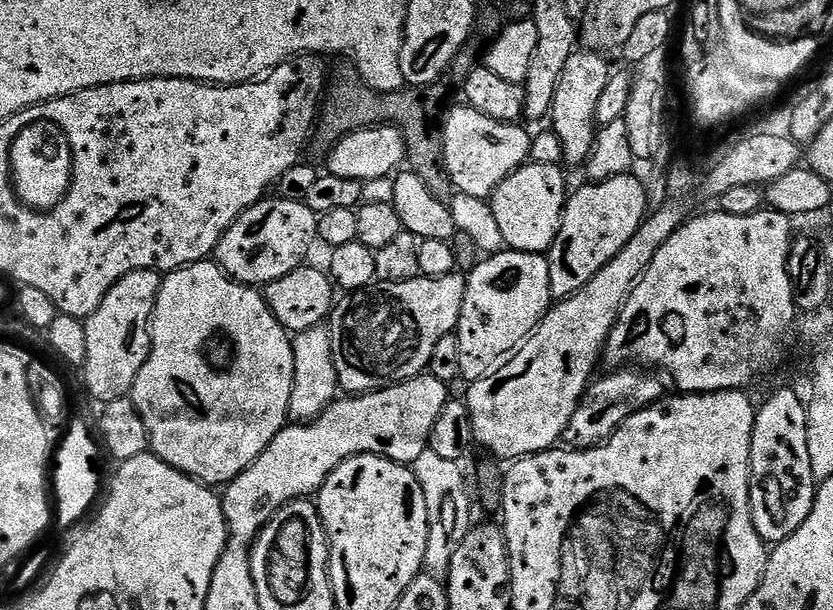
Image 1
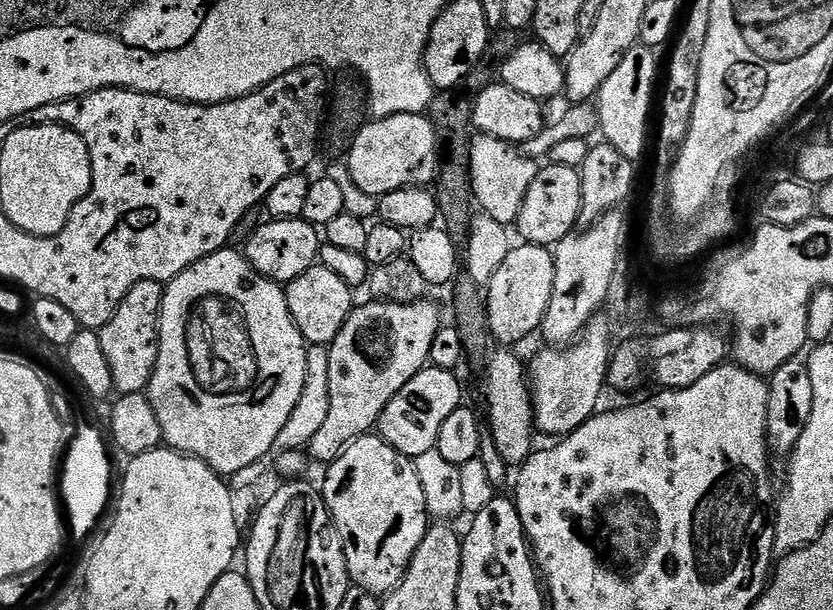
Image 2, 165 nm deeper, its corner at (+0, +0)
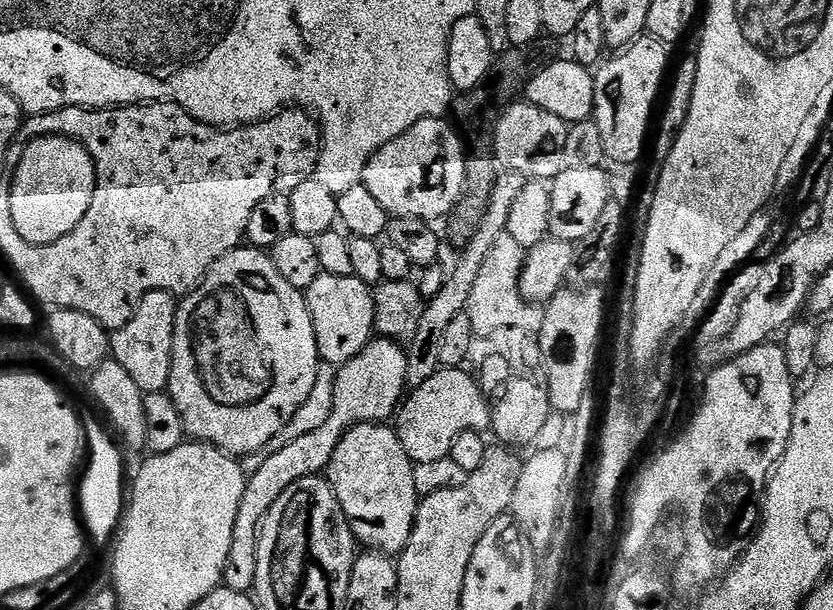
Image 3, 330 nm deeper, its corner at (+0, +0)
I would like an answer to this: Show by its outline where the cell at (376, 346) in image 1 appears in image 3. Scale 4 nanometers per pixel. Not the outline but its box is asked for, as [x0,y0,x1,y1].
[223,338,407,593]

